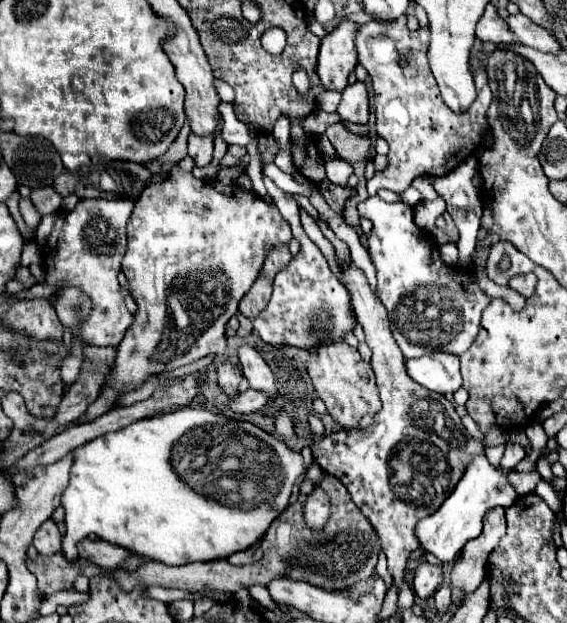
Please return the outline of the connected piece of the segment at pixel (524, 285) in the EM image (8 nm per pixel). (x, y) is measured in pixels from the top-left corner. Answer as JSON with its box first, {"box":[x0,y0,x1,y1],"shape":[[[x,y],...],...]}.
{"box":[508,272,536,298],"shape":[[[532,272],[530,274],[512,276],[512,280],[508,280],[508,286],[512,290],[516,290],[518,294],[522,294],[524,298],[530,298],[534,294],[534,288],[536,288],[536,276]]]}

